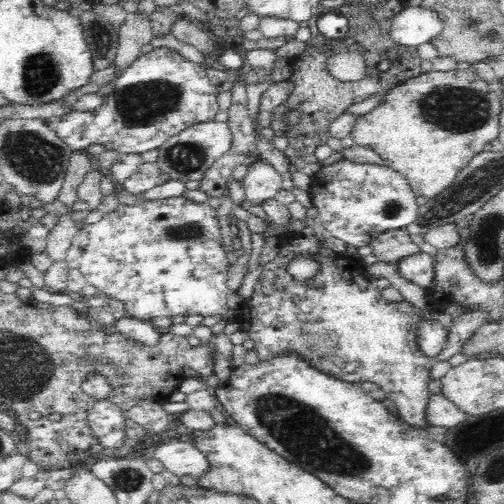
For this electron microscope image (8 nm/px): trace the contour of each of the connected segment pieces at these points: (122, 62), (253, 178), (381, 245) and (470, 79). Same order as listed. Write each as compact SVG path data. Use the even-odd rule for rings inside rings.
M140 13L129 14L126 24L119 30L119 48L115 58L118 73L140 56L140 48L153 39L149 19Z
M264 160L249 167L242 180L245 200L252 208L264 208L264 202L275 198L282 190L282 175Z
M406 229L380 234L376 240L372 240L369 246L373 248L373 255L378 261L396 265L400 264L404 258L421 252Z
M455 69L444 72L431 70L428 73L420 72L419 74L420 76L414 78L414 80L408 80L408 82L404 82L402 86L398 86L398 88L394 88L394 90L385 94L386 98L384 98L384 102L369 114L360 116L349 135L354 140L355 145L368 148L376 152L381 158L384 158L385 164L388 167L399 172L409 182L416 196L422 196L422 198L432 200L432 198L436 198L438 194L442 194L445 190L448 190L448 188L454 184L456 178L458 178L460 171L470 163L470 160L472 160L476 154L483 152L484 148L486 148L492 140L497 138L501 114L500 94L498 94L492 86L488 85L487 82L480 80L475 71L471 69Z

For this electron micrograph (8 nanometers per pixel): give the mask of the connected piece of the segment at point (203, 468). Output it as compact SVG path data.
M175 436L169 443L156 448L154 457L165 466L165 470L178 478L190 476L192 480L202 480L212 472L212 463L204 451L196 444L180 441Z

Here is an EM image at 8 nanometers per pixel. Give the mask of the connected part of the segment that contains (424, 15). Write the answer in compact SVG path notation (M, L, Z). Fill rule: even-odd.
M404 7L392 17L388 36L394 44L400 46L420 46L429 42L441 31L441 22L437 15L422 7Z

